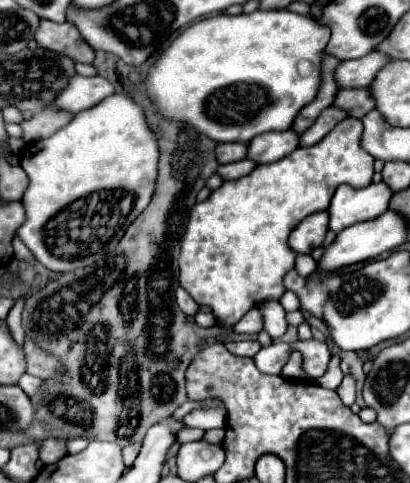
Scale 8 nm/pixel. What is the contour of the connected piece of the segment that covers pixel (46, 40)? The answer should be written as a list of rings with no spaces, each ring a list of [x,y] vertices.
[[[42,19],[36,31],[36,41],[42,49],[52,49],[54,53],[64,53],[64,57],[72,57],[72,61],[92,63],[94,49],[80,37],[80,31],[72,23],[52,23]]]

